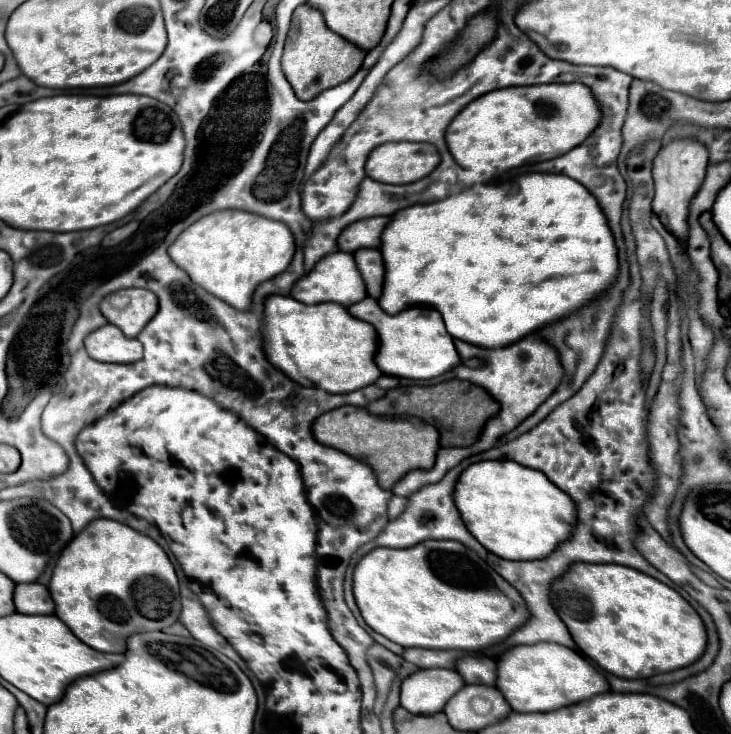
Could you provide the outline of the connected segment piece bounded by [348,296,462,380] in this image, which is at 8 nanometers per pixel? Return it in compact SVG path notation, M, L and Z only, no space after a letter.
M366 296L360 304L352 304L348 310L352 316L364 322L370 322L376 328L380 338L376 364L384 374L410 378L410 380L430 380L450 372L462 362L454 346L454 340L446 330L444 318L432 306L412 306L406 312L390 316L380 308L378 300L372 300L370 296Z

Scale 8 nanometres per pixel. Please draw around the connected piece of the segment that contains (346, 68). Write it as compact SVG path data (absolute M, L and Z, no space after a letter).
M302 4L294 10L292 26L282 56L282 72L300 100L312 100L326 88L334 88L346 82L352 74L356 74L356 70L360 70L364 56L364 50L356 48L354 44L332 32L324 24L324 18L318 10L310 8L308 4Z

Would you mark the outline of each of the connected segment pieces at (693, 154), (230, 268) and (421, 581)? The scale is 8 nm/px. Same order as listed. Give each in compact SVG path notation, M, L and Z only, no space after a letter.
M674 140L668 146L660 148L654 160L652 176L656 184L656 194L652 200L652 210L664 224L664 228L674 234L682 244L688 242L688 212L690 202L704 184L708 168L708 150L702 144L696 144L696 140Z
M224 210L200 218L168 248L174 264L188 272L200 288L236 310L250 310L256 288L282 274L290 266L294 252L294 234L286 224L240 210Z
M424 540L406 550L368 552L354 570L354 598L364 622L404 648L482 652L530 620L520 592L456 540Z

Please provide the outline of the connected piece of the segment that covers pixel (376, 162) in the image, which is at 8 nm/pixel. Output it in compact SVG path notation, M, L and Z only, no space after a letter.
M382 144L368 156L366 176L386 184L410 184L426 178L438 164L440 154L432 144Z

